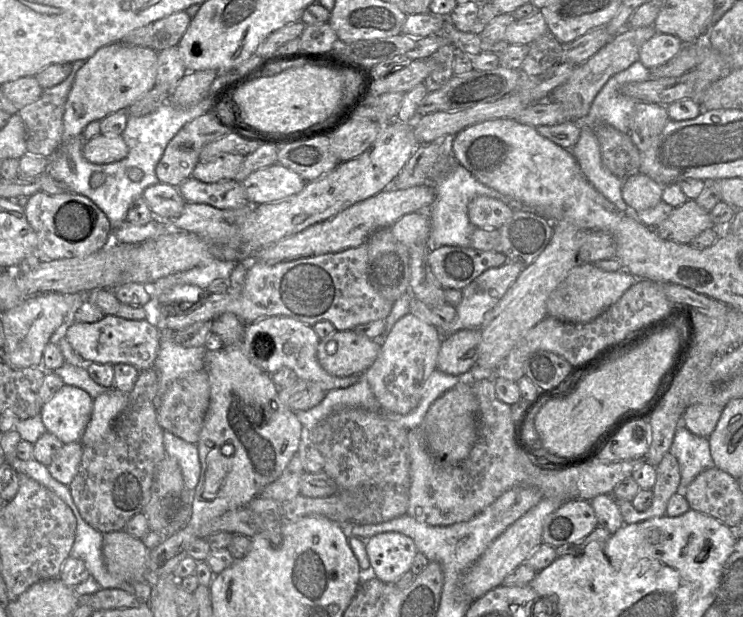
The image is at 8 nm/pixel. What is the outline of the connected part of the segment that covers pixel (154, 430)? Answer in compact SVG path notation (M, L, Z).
M154 367L139 372L128 404L106 437L84 446L79 470L69 489L82 518L101 533L121 531L131 517L143 511L151 494L156 466L166 456L163 428L157 420L154 398L158 375Z

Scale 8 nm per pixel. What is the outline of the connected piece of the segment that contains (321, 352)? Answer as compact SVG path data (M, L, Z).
M336 330L319 341L317 360L331 375L361 375L374 363L380 348L379 340L356 334L353 330Z

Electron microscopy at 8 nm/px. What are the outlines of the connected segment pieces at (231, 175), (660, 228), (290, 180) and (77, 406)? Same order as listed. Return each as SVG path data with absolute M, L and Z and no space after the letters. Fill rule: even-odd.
M218 154L209 160L199 160L191 177L204 183L235 180L245 156L240 154Z
M687 200L684 204L673 209L671 214L655 227L650 227L663 239L689 244L702 231L715 226L710 211L700 207L695 200Z
M275 163L251 173L242 185L249 204L259 205L298 194L306 183L294 171Z
M64 385L41 409L41 419L46 430L57 436L63 444L81 440L93 410L93 398L83 389Z

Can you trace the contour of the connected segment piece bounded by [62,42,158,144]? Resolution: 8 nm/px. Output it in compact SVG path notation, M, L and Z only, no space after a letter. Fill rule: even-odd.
M115 42L99 48L78 70L70 92L66 97L63 115L62 144L81 136L92 121L126 110L156 84L158 68L157 52L145 46Z

